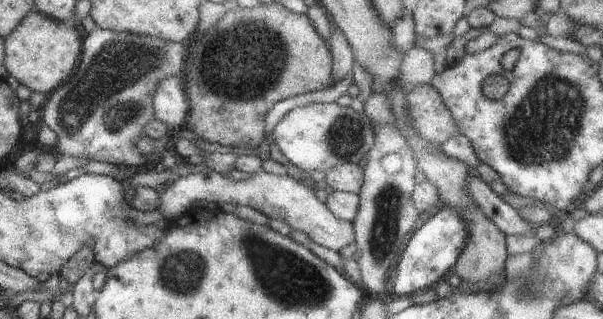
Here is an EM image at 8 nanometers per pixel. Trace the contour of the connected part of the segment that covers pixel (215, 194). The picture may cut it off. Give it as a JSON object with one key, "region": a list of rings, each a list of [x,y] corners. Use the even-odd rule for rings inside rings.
{"region":[[[202,165],[202,168],[203,173],[179,176],[172,181],[173,183],[171,182],[171,185],[159,188],[156,209],[161,211],[163,218],[177,218],[194,200],[212,201],[216,204],[225,202],[234,206],[248,205],[268,218],[284,221],[291,230],[302,231],[312,242],[334,252],[354,241],[352,223],[335,217],[327,206],[315,197],[313,189],[290,176],[280,176],[259,170],[251,179],[232,180],[219,176],[205,165]]]}

